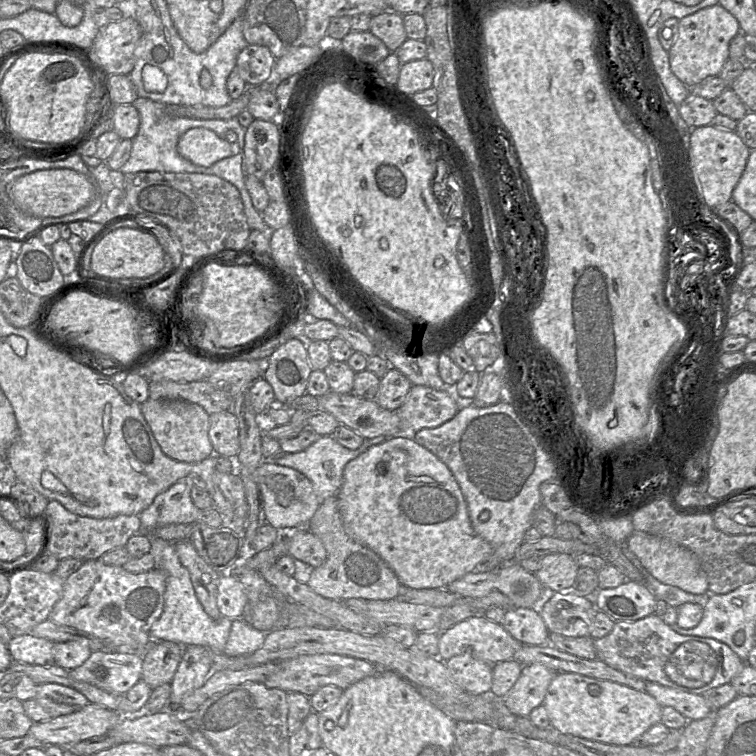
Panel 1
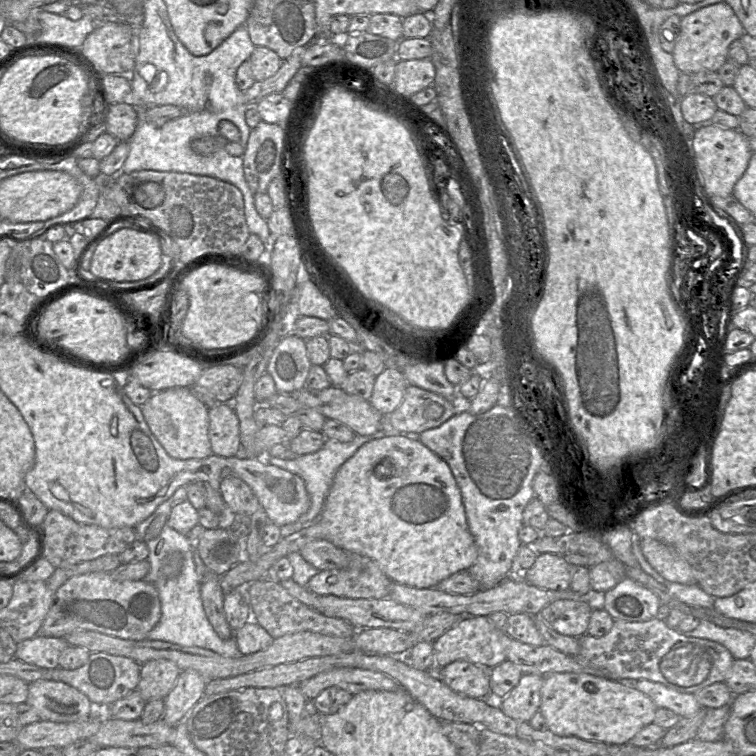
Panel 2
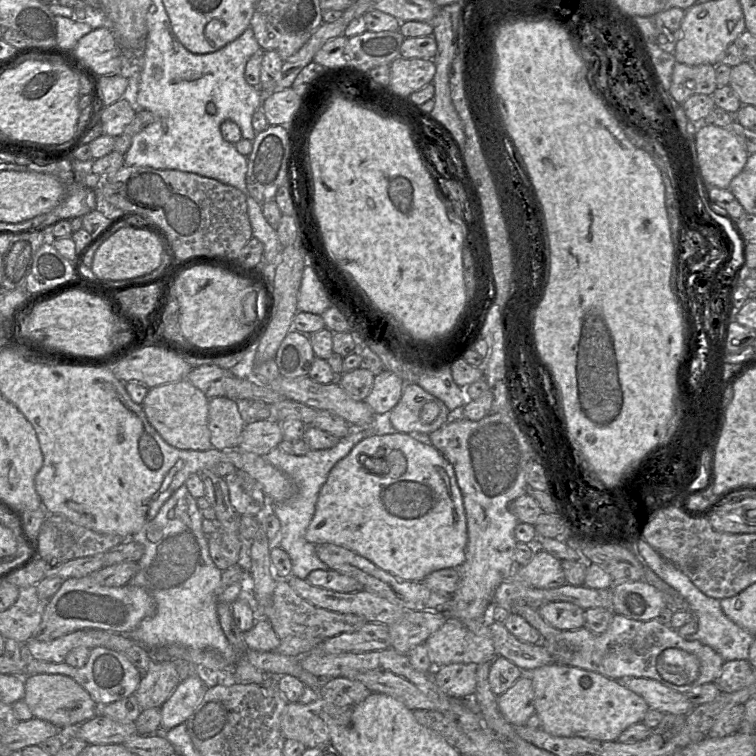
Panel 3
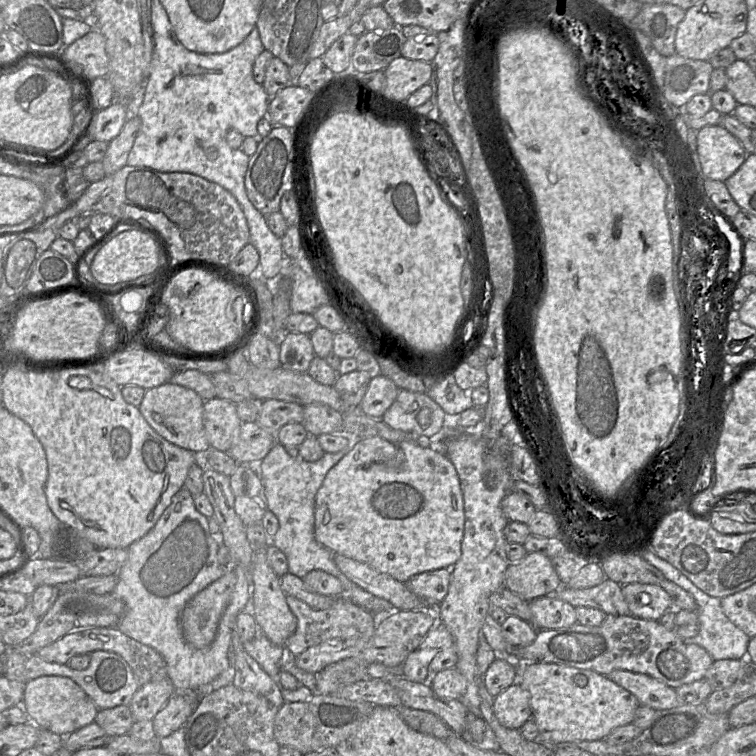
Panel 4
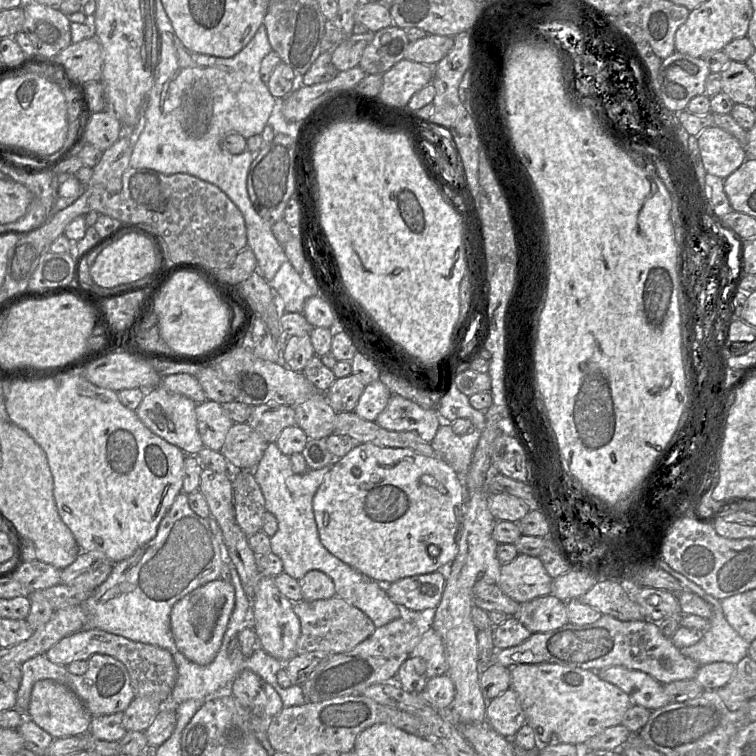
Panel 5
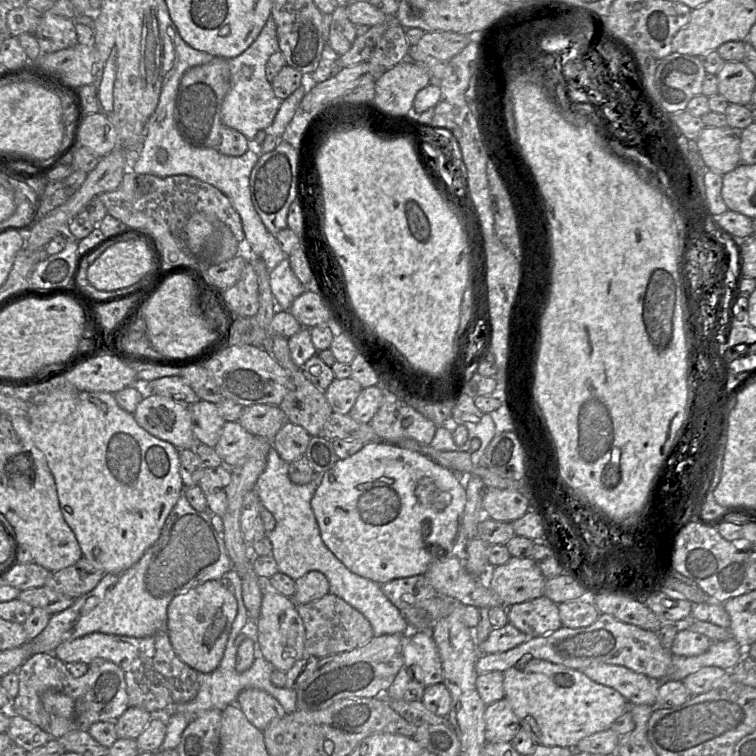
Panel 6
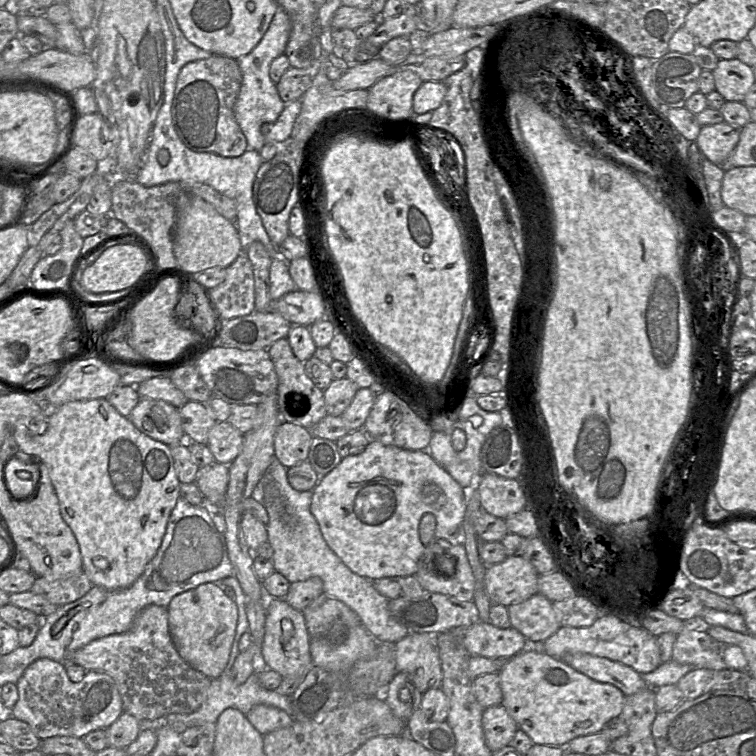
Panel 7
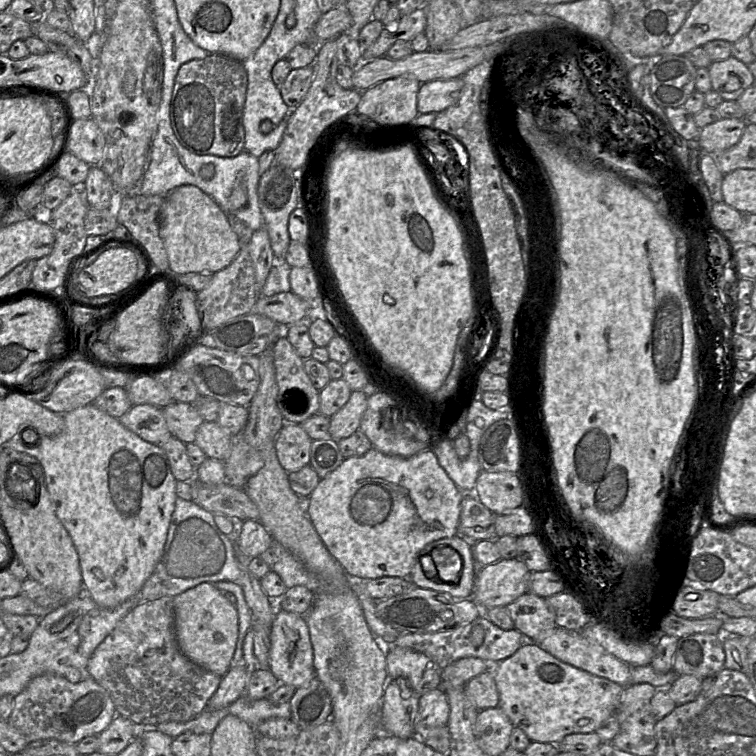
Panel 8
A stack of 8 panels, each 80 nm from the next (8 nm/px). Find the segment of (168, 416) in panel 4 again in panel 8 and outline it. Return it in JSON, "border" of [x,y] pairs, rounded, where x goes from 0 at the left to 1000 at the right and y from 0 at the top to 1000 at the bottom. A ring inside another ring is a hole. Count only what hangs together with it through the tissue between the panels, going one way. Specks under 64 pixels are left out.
{"border":[[[200,534],[176,536],[155,554],[189,582],[209,587],[229,578],[221,566],[214,540]]]}

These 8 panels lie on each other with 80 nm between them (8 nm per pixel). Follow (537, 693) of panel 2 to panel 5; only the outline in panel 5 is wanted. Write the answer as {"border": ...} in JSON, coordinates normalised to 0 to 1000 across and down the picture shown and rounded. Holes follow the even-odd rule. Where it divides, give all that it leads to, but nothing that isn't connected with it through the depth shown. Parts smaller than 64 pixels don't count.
{"border":[[[677,910],[644,929],[643,950],[649,963],[669,976],[679,976],[696,956],[685,921]]]}

